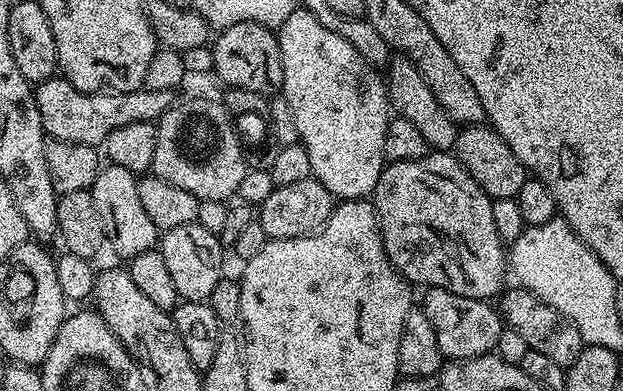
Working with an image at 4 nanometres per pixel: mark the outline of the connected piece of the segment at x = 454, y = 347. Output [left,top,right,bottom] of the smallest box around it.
[420,287,504,361]

